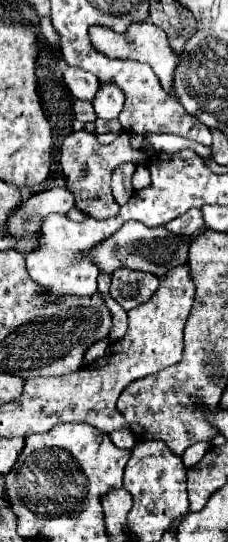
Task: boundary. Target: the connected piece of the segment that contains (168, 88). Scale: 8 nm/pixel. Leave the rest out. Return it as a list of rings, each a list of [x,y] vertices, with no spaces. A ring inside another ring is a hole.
[[[143,22],[143,24],[133,24],[131,30],[127,30],[127,36],[115,36],[115,32],[103,28],[103,26],[91,26],[89,30],[91,42],[93,46],[103,52],[109,58],[117,58],[117,60],[137,60],[137,62],[147,62],[153,72],[157,74],[161,86],[165,92],[169,92],[173,96],[173,72],[177,66],[179,56],[173,52],[173,48],[167,42],[167,36],[161,28],[153,26],[151,22]]]

